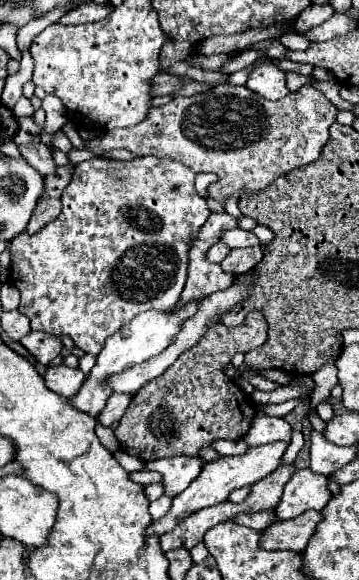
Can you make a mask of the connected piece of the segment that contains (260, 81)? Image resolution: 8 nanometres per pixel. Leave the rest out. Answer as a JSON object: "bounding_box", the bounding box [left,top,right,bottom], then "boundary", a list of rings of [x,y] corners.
{"bounding_box":[245,62,289,100],"boundary":[[[261,62],[251,72],[245,86],[249,90],[261,94],[267,100],[279,100],[279,98],[289,94],[287,86],[285,86],[285,72],[281,68],[277,68],[275,64],[269,64],[269,62]]]}

